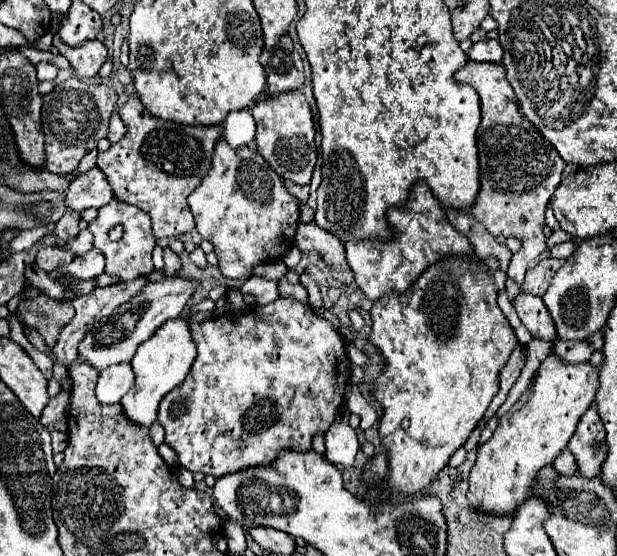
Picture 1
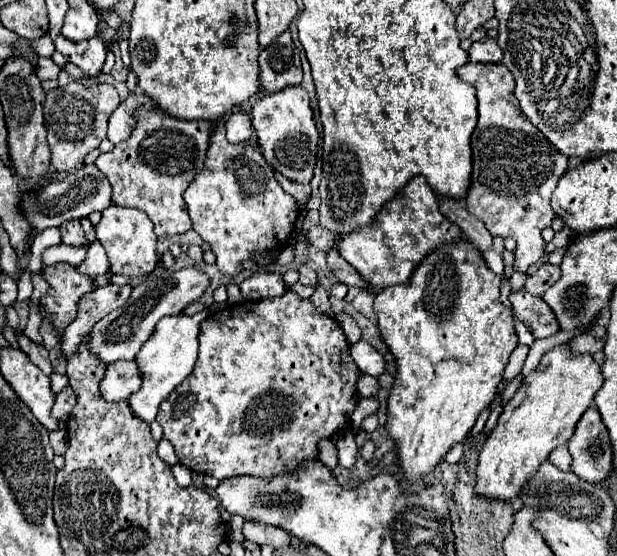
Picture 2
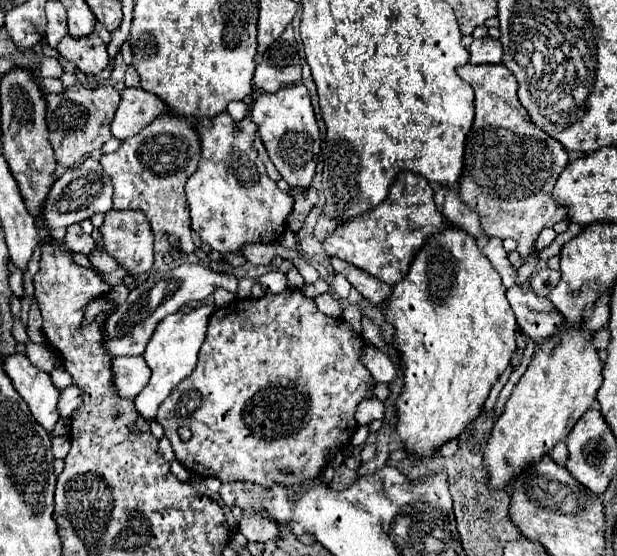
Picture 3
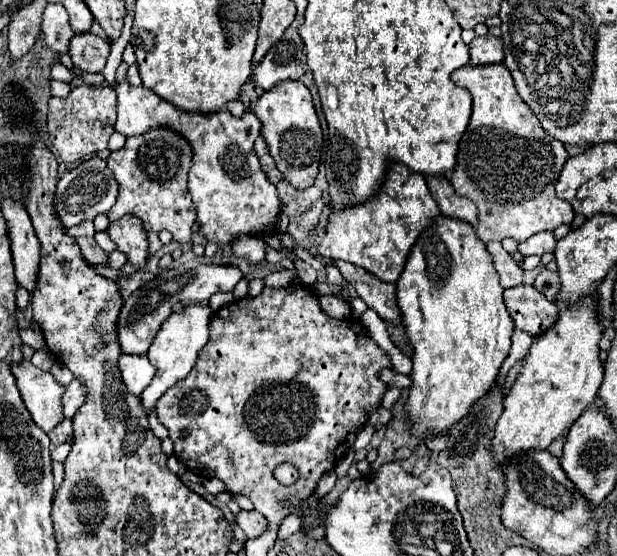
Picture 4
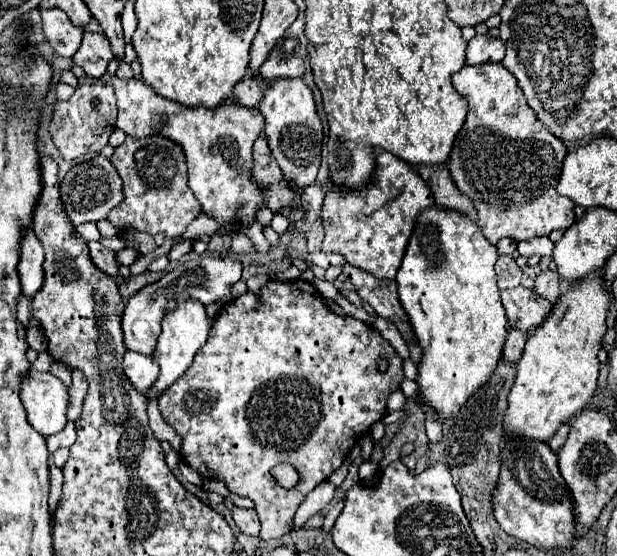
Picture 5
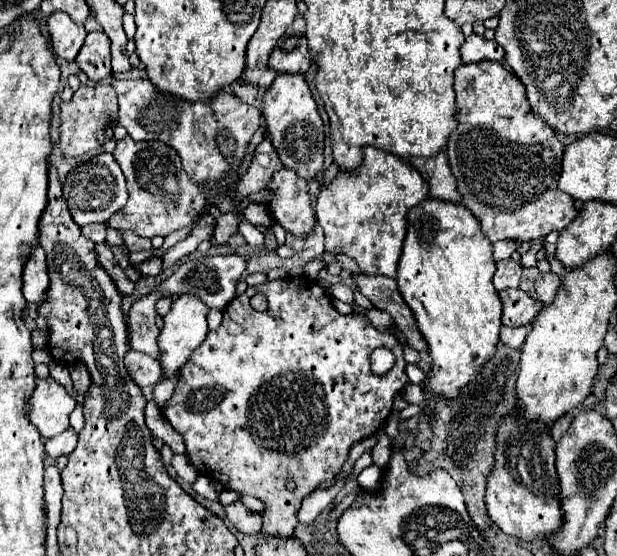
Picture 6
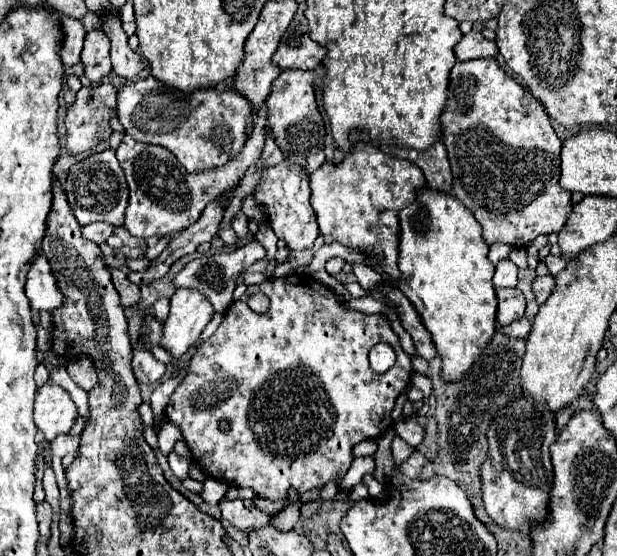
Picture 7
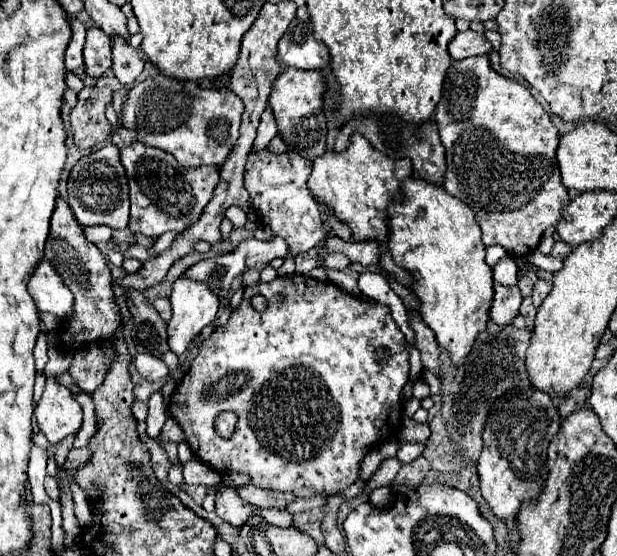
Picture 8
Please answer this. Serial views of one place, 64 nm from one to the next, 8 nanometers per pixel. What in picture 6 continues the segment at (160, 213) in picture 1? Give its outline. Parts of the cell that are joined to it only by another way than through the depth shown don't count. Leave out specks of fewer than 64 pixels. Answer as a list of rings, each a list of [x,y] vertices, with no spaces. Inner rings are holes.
[[[130,136],[120,140],[114,158],[128,182],[128,202],[122,210],[112,214],[108,224],[116,230],[132,230],[138,236],[168,236],[174,230],[192,224],[204,208],[204,196],[192,186],[182,168],[178,152],[164,142],[136,142]]]

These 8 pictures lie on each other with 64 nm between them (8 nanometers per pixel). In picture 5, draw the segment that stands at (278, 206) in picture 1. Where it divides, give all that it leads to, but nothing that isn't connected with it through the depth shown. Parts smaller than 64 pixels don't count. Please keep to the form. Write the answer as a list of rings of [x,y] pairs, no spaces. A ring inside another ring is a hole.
[[[104,74],[101,80],[114,86],[116,90],[116,128],[136,138],[150,136],[152,132],[164,134],[174,142],[180,142],[180,146],[184,146],[188,162],[188,186],[208,218],[214,218],[220,228],[228,224],[248,226],[256,222],[258,210],[268,206],[264,198],[266,186],[260,186],[252,178],[252,144],[264,128],[264,118],[258,112],[258,108],[246,108],[232,100],[220,104],[214,110],[204,106],[186,108],[156,94],[142,80],[120,80],[117,76],[108,74]]]

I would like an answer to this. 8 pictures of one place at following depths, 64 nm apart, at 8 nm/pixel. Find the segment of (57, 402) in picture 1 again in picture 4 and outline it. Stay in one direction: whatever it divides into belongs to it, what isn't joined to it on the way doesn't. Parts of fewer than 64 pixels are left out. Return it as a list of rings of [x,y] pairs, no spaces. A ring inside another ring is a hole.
[[[72,380],[70,386],[66,386],[66,392],[62,396],[62,408],[64,408],[64,416],[72,418],[78,408],[84,404],[86,400],[86,386],[80,384],[78,380]]]

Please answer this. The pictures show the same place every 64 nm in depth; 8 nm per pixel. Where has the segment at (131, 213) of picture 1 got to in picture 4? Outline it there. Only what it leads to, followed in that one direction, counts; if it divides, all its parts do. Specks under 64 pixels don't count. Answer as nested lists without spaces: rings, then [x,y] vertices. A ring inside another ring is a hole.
[[[128,214],[120,220],[112,220],[106,228],[106,234],[116,244],[116,250],[126,254],[128,262],[138,270],[144,270],[148,264],[148,232],[140,218]]]

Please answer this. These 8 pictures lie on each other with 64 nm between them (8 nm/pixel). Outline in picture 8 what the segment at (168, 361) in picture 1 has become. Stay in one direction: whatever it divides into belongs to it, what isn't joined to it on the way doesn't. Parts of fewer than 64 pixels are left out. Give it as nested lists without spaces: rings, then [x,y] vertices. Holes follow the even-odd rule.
[[[180,276],[170,294],[172,318],[168,322],[168,346],[177,356],[188,350],[196,334],[218,314],[218,298],[202,286],[202,282],[192,282]]]

